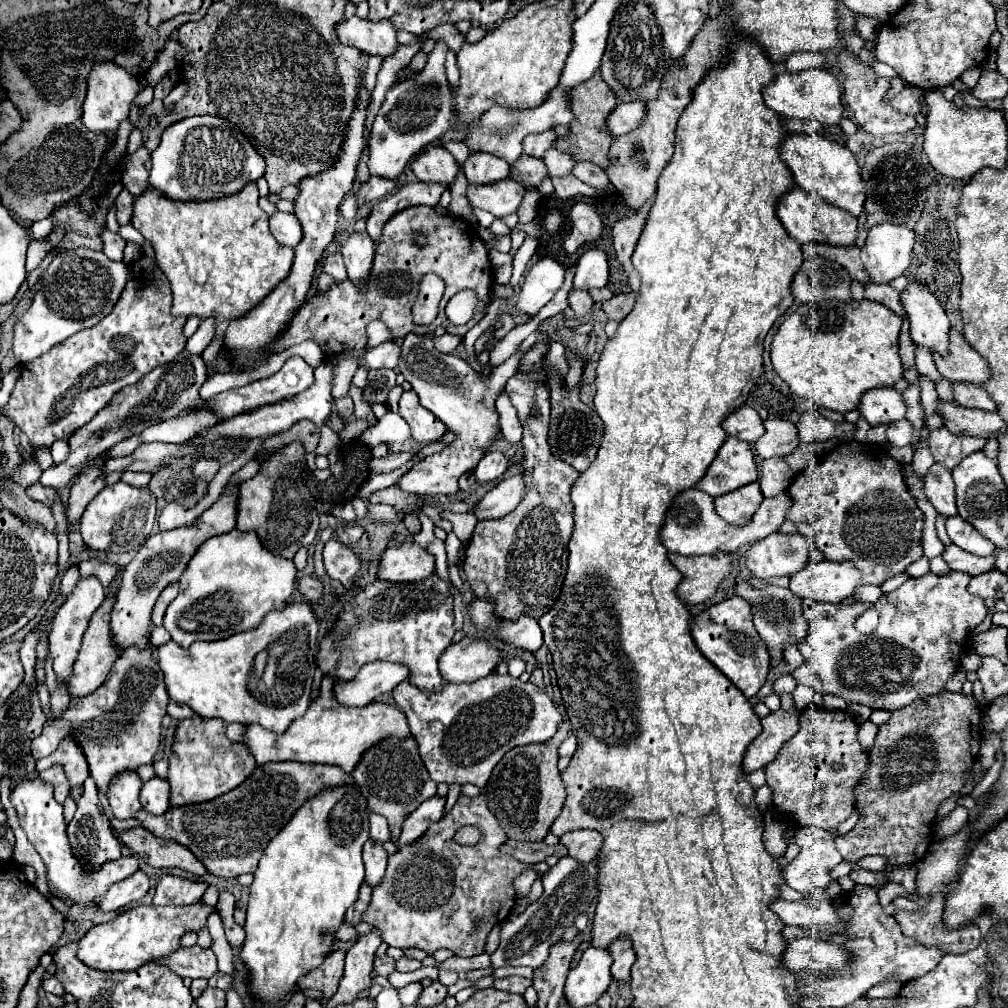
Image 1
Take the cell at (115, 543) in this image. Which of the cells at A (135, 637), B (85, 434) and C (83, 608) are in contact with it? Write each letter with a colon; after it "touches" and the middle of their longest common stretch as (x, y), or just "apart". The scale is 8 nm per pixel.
A: touches (145, 542)
B: apart
C: apart

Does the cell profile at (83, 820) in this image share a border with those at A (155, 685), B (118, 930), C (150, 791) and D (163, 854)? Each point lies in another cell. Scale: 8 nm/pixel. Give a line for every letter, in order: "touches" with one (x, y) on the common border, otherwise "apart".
A: touches (93, 781)
B: apart
C: apart
D: touches (116, 836)

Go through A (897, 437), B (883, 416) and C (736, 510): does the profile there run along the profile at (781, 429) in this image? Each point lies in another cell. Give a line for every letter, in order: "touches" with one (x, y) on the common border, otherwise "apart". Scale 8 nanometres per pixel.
A: apart
B: apart
C: apart

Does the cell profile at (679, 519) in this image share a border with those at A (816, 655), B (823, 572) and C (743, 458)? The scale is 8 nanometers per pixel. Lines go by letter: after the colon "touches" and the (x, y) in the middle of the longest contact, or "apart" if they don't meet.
A: apart
B: apart
C: touches (705, 492)

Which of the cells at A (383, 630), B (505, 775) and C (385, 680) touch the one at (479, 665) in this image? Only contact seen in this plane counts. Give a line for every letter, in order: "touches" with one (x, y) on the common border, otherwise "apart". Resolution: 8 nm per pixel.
A: touches (438, 663)
B: apart
C: apart

